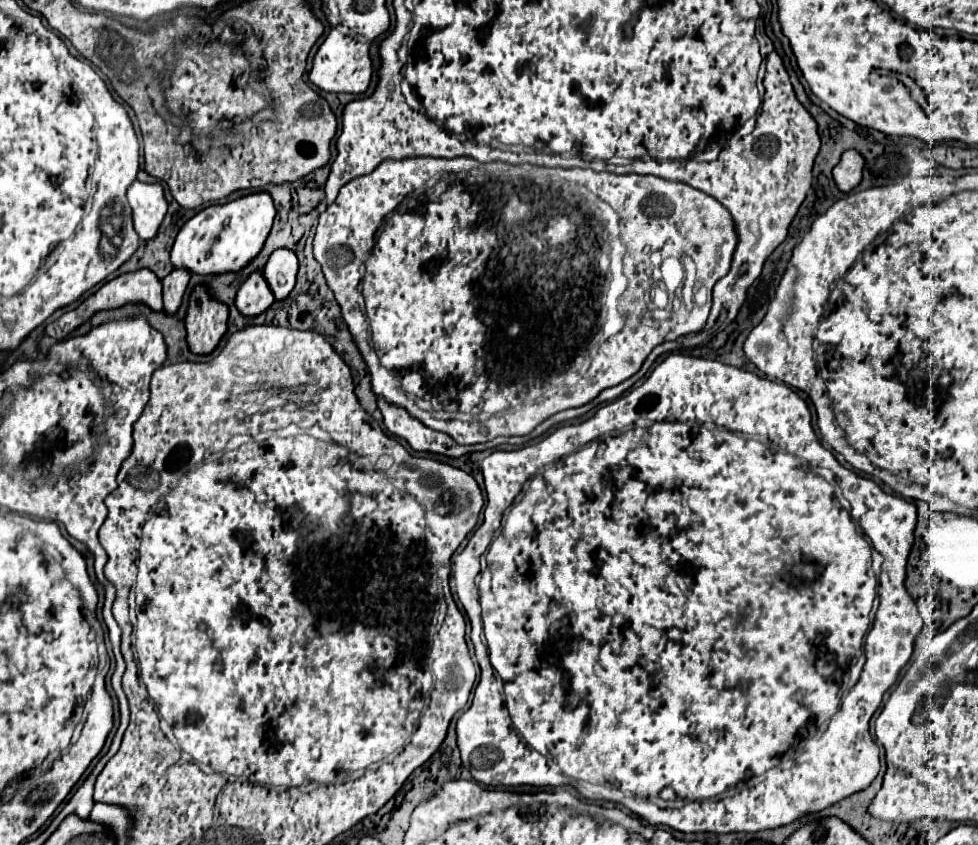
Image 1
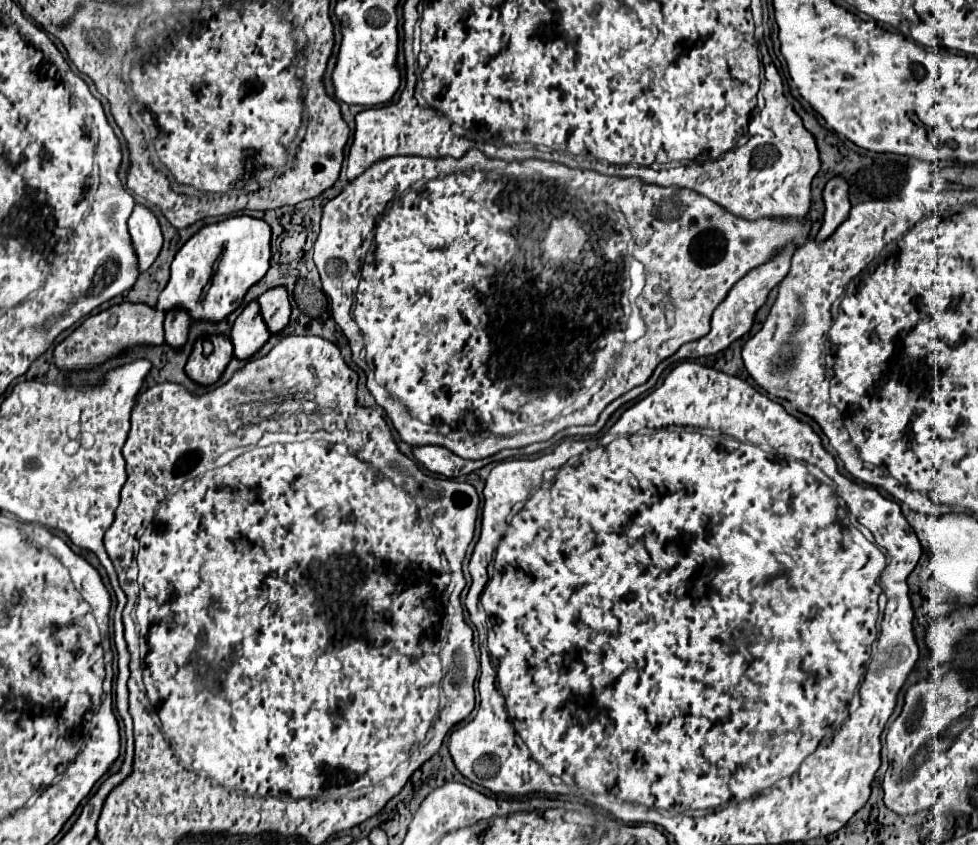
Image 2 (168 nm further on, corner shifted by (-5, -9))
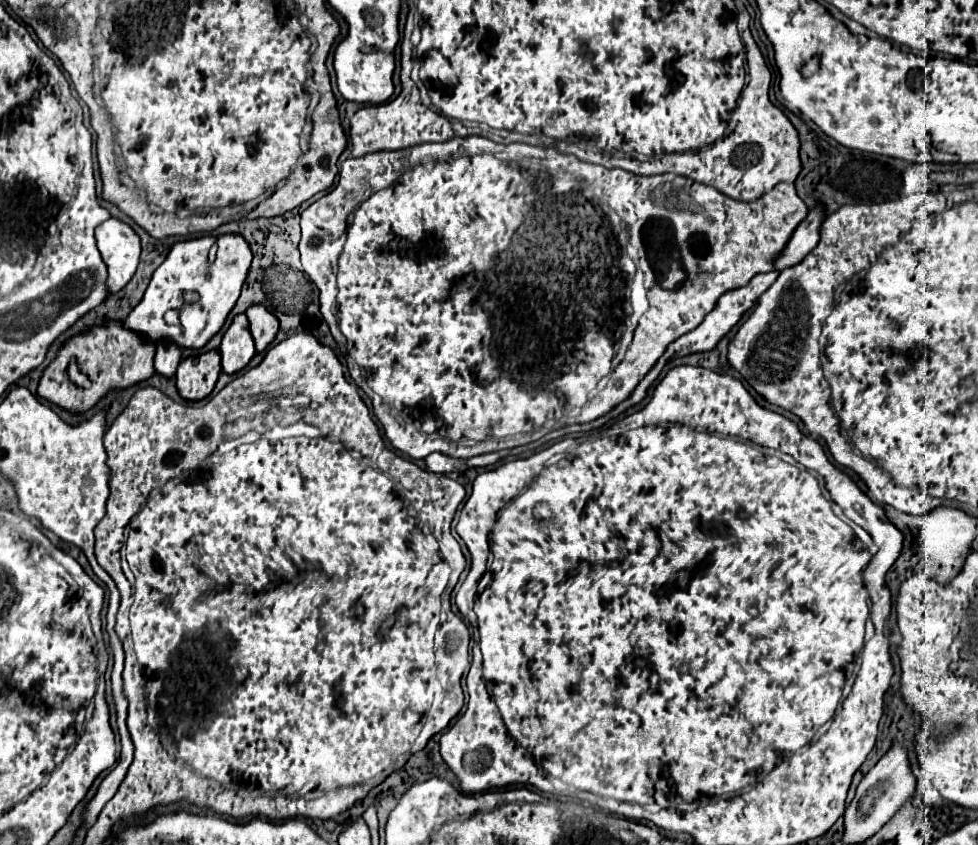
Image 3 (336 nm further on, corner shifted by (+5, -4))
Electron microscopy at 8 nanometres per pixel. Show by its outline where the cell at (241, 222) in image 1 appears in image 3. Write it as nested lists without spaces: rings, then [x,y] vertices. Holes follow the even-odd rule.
[[[221,235],[221,237],[199,237],[189,241],[179,241],[171,247],[167,259],[157,267],[153,279],[141,299],[141,303],[129,313],[123,321],[129,331],[135,331],[145,341],[169,341],[179,349],[201,349],[207,341],[223,327],[229,311],[235,307],[239,299],[239,291],[247,277],[251,265],[251,251],[247,241],[241,235]],[[217,245],[217,259],[213,265],[207,261],[209,249]],[[195,291],[199,299],[195,303],[187,303],[185,295]],[[169,309],[181,311],[179,325],[167,325],[163,321],[163,313]]]

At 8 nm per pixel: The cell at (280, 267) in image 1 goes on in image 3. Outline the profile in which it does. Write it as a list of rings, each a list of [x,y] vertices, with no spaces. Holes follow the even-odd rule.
[[[253,305],[251,309],[247,309],[245,315],[249,319],[249,331],[255,341],[255,351],[263,353],[275,339],[277,331],[279,331],[279,321],[263,305]]]

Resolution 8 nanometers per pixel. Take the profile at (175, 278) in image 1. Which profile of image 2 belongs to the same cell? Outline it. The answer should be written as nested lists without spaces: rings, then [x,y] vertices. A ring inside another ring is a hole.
[[[173,308],[165,316],[165,342],[173,348],[181,348],[187,340],[191,316],[183,308]]]

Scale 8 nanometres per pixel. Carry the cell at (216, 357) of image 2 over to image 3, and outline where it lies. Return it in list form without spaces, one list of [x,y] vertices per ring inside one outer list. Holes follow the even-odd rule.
[[[209,351],[199,357],[187,357],[181,361],[175,383],[179,389],[179,395],[187,401],[201,401],[205,399],[221,373],[221,357],[219,351]]]

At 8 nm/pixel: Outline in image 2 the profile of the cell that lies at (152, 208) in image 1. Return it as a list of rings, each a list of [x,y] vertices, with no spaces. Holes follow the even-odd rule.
[[[135,204],[133,214],[129,218],[129,234],[131,234],[133,246],[139,256],[139,270],[143,272],[155,262],[163,246],[163,234],[161,234],[159,220],[149,206]]]

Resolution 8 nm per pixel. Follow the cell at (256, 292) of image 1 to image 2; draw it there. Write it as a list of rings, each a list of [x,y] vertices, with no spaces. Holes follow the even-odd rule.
[[[251,300],[237,316],[231,330],[235,356],[241,360],[253,356],[267,342],[267,338],[269,338],[269,328],[261,316],[261,306],[257,300]]]

